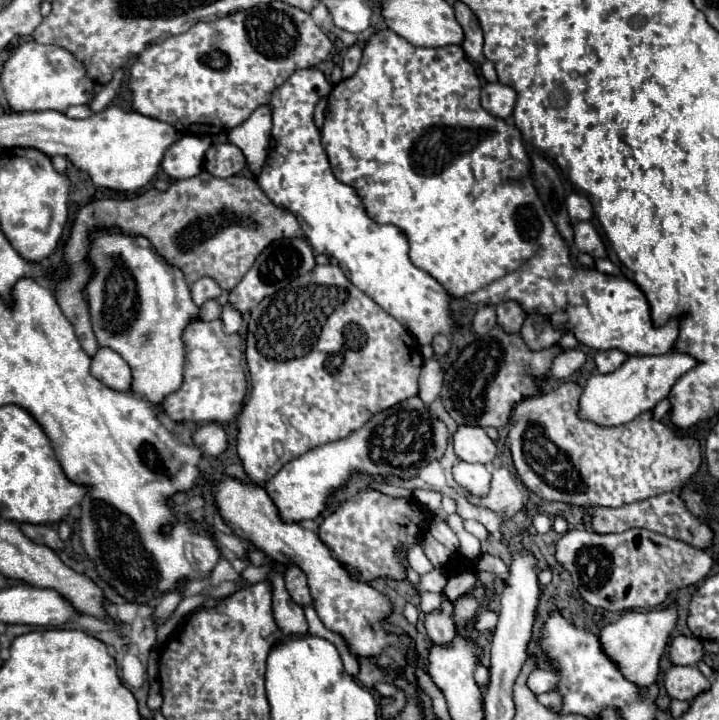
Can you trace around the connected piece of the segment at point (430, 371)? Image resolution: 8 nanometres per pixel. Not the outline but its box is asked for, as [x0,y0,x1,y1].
[419,359,443,405]

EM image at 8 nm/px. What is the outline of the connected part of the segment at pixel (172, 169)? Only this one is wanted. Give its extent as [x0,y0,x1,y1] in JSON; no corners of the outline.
[163,135,211,179]

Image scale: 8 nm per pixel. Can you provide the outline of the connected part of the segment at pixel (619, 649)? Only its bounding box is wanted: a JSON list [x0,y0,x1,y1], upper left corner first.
[599,605,677,691]

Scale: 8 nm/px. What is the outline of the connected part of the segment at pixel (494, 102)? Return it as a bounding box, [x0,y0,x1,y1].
[481,83,517,119]

